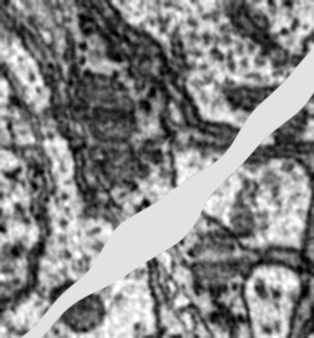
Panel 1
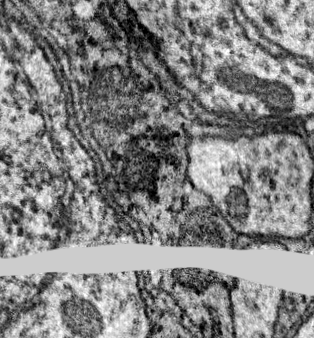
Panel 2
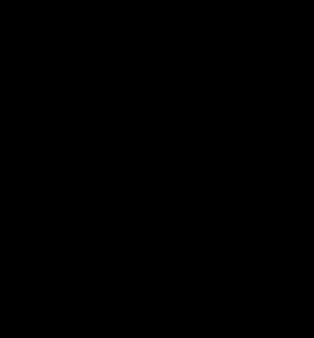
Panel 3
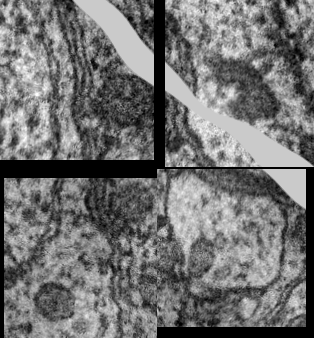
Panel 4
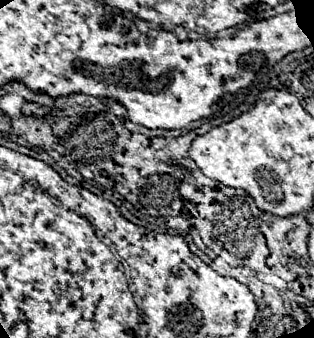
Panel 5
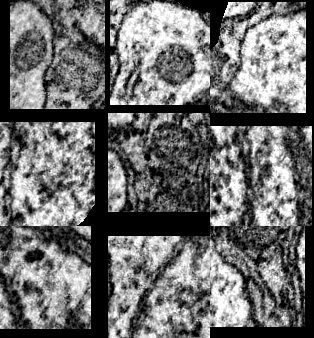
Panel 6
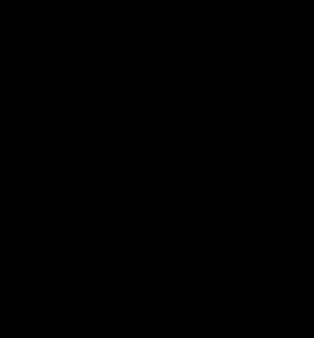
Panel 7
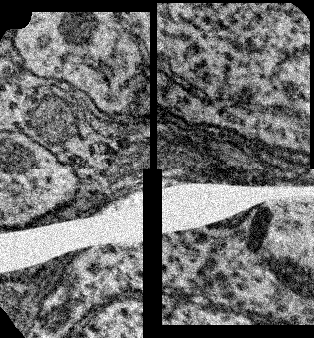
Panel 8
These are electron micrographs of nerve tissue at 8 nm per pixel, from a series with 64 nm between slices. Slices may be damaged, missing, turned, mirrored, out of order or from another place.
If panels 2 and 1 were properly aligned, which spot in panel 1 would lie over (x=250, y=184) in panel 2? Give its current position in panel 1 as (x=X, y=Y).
(x=253, y=205)

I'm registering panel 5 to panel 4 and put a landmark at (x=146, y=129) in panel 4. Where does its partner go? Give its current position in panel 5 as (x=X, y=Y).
(x=127, y=146)

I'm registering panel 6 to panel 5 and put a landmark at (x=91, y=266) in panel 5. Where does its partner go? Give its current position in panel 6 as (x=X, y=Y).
(x=172, y=305)

